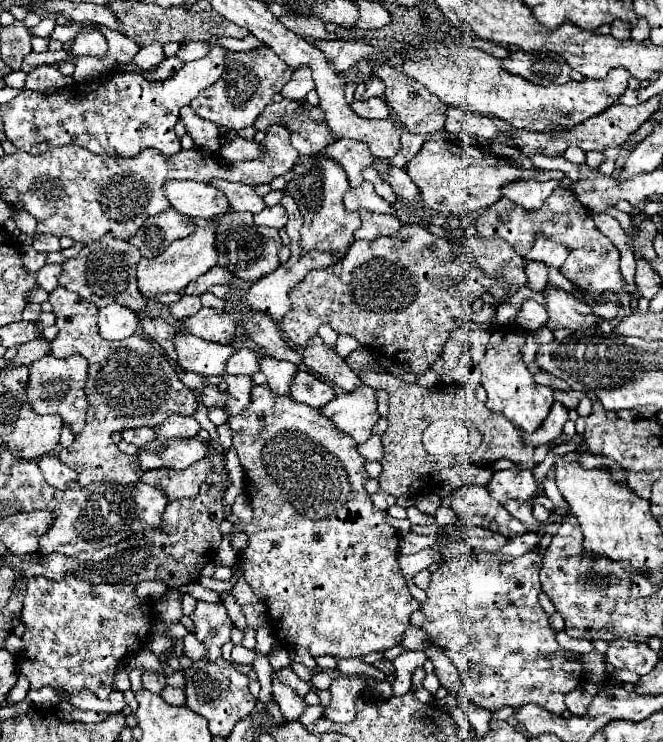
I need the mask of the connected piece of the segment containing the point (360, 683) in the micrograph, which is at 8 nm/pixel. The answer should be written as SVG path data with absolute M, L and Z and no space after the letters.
M342 674L340 678L332 680L332 702L324 710L324 716L334 722L350 722L356 716L354 698L358 698L364 688L366 680L360 674Z

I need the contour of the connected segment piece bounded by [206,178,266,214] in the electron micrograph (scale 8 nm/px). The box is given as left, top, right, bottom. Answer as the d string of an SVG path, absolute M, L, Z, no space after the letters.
M206 180L206 184L214 184L214 188L220 188L224 194L226 194L226 198L228 198L228 202L230 202L230 206L234 206L234 210L236 212L252 212L252 214L256 214L256 212L260 212L266 204L264 204L264 200L262 200L262 196L258 196L256 192L254 192L254 188L252 186L248 186L248 184L234 184L234 182L226 182L226 180Z

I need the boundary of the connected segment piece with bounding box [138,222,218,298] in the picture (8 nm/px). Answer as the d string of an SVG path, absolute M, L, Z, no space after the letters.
M208 222L208 226L196 226L194 234L172 242L162 254L154 258L142 258L138 262L138 288L146 298L156 298L164 292L180 292L188 286L188 282L206 274L212 266L216 266L218 252L214 250L214 226L216 222Z

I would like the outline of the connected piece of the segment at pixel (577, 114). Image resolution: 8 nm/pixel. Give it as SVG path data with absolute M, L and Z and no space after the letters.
M434 40L434 60L404 60L402 70L408 78L424 84L446 106L458 106L472 114L494 116L502 124L532 132L548 132L554 126L570 128L582 124L612 106L624 94L630 78L628 70L614 68L602 80L586 78L582 82L570 80L562 86L538 86L502 70L500 60L488 52L478 48L468 50L446 40Z

